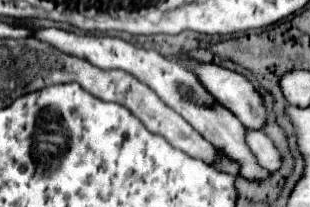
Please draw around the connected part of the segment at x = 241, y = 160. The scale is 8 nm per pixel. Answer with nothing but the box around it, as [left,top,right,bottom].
[34,28,272,182]

